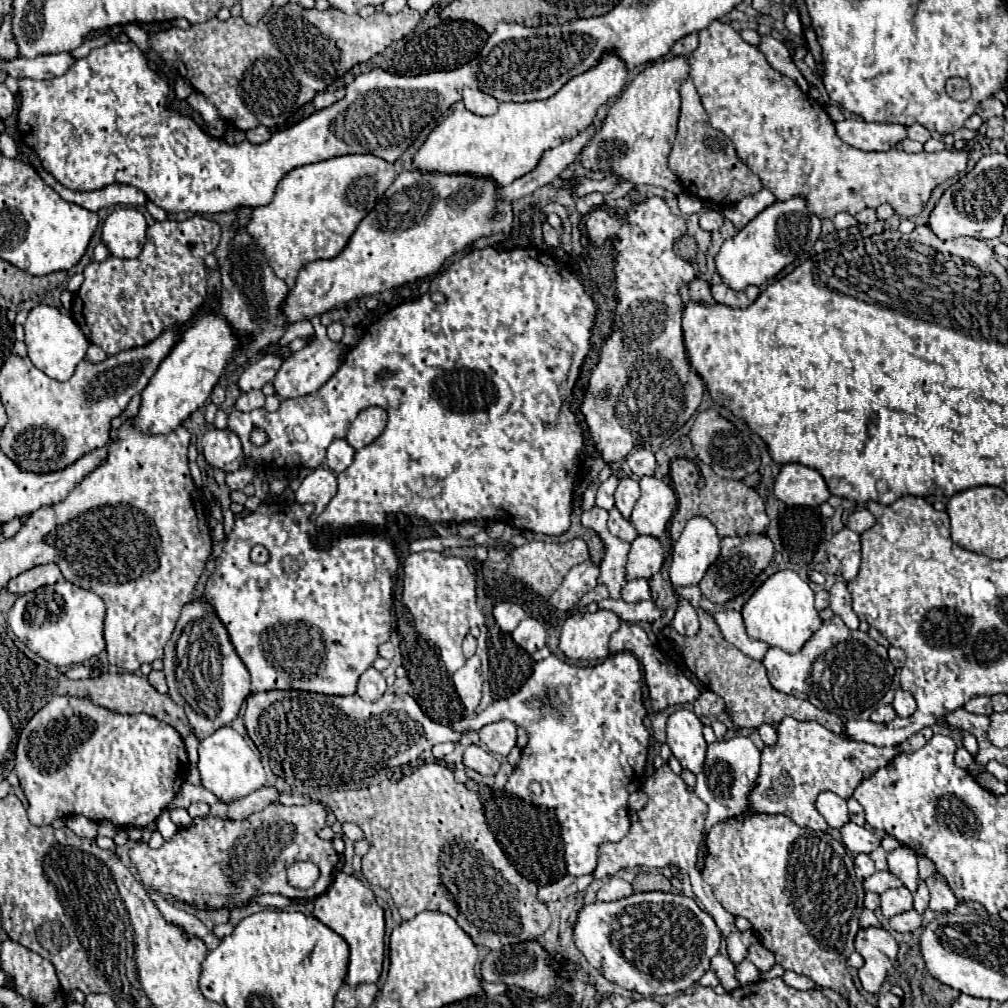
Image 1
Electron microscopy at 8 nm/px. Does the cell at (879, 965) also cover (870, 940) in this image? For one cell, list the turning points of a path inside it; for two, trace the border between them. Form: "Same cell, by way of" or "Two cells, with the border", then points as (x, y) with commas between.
Same cell, by way of (877, 954)

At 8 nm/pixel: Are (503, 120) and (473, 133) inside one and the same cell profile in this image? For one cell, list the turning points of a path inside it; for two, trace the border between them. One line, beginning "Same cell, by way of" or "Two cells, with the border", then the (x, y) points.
Same cell, by way of (490, 136)

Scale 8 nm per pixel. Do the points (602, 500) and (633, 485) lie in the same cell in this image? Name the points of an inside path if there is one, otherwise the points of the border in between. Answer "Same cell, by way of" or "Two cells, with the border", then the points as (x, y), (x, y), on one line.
Two cells, with the border (615, 507), (614, 495), (617, 491), (619, 480)

